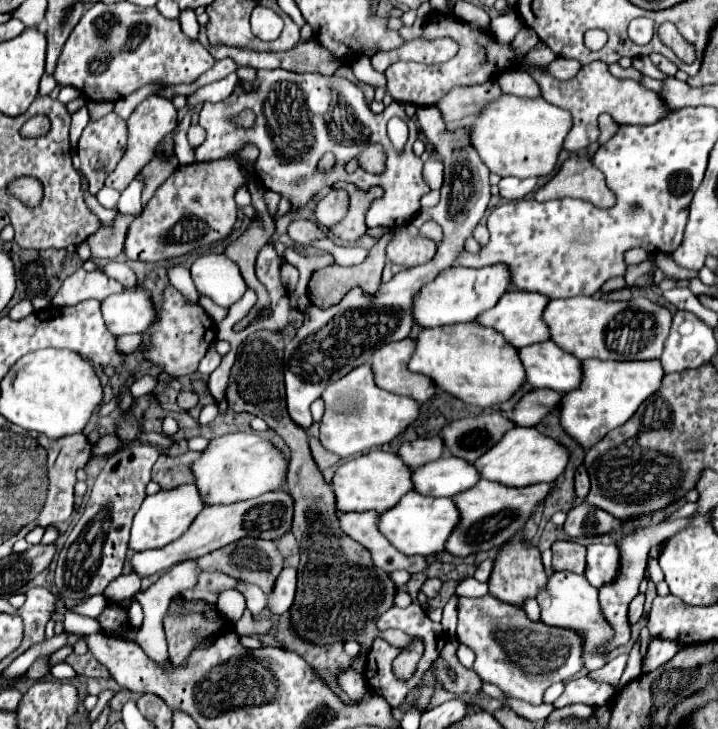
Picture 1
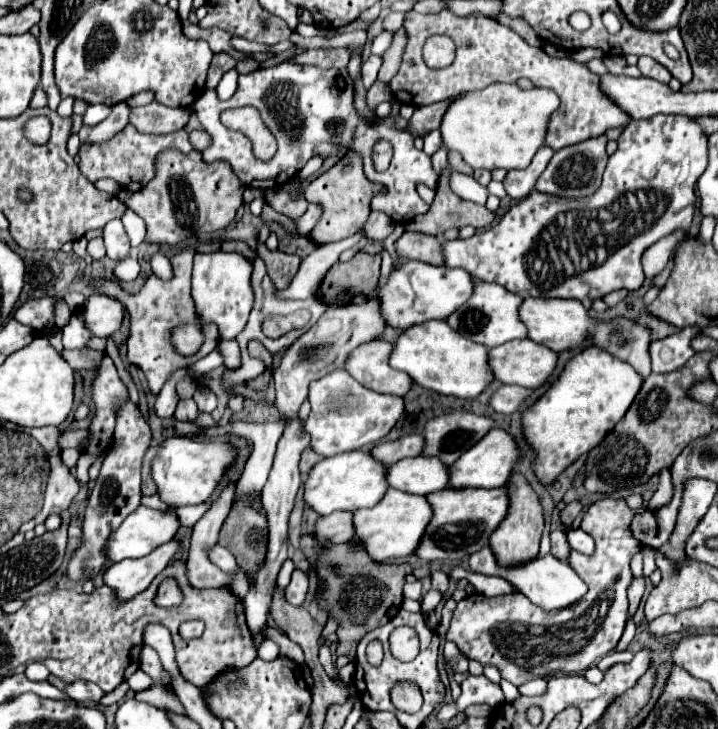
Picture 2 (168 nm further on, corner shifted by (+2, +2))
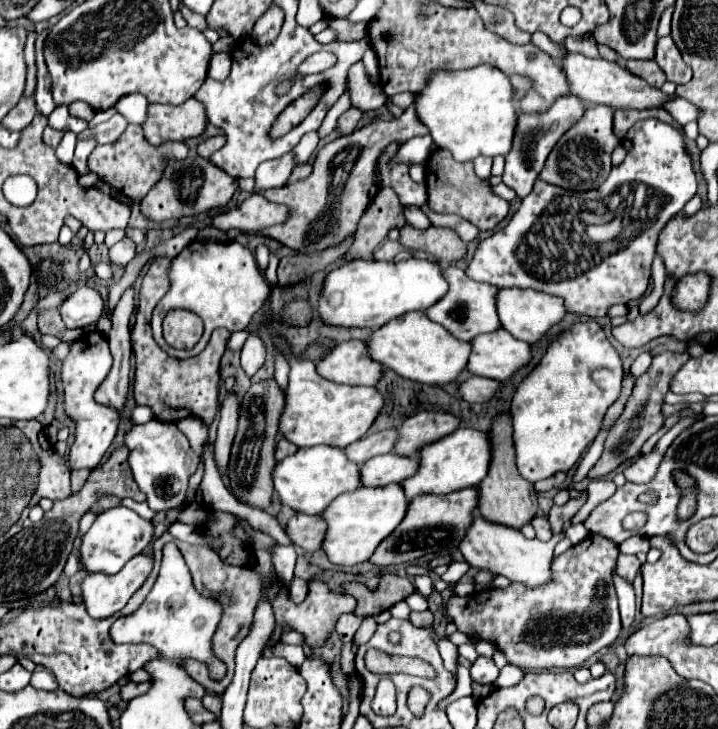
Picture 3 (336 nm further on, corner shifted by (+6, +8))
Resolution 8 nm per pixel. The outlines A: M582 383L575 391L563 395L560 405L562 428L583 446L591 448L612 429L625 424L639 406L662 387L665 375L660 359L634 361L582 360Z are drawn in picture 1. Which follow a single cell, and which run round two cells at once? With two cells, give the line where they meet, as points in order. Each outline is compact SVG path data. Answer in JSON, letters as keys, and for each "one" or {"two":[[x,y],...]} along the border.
{"A":"one"}

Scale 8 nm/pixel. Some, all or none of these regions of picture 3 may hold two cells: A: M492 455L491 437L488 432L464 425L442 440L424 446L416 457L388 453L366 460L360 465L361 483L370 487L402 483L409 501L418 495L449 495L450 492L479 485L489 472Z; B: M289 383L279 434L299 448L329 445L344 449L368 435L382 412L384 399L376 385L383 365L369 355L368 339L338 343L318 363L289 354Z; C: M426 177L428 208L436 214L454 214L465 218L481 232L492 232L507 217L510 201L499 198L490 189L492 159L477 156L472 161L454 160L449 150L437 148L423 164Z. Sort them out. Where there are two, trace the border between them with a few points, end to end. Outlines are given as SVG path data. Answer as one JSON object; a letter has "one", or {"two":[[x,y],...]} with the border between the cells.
{"A":{"two":[[417,456],[417,463],[419,465],[417,470],[412,476],[401,482]]},"B":{"two":[[316,363],[316,371],[333,382],[375,387]]},"C":{"two":[[472,161],[474,173],[480,179],[487,182]]}}

